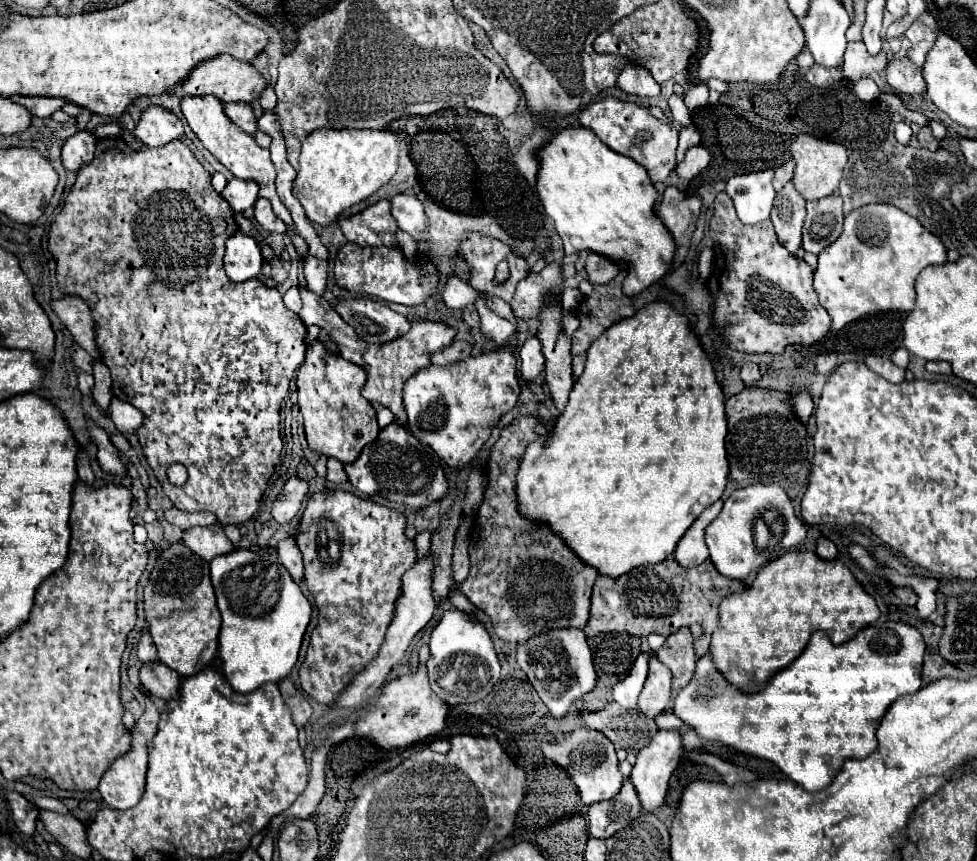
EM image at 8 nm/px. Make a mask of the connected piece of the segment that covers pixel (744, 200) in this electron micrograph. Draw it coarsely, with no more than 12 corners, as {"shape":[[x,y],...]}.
{"shape":[[773,170],[727,180],[743,224],[769,218]]}

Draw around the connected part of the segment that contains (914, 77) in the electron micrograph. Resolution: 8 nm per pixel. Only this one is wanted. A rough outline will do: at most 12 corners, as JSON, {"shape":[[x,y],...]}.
{"shape":[[893,58],[885,80],[901,94],[925,92],[921,68]]}

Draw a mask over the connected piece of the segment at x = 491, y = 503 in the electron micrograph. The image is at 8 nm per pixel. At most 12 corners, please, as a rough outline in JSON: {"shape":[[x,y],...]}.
{"shape":[[519,416],[487,460],[467,600],[517,644],[583,628],[595,568],[517,512],[547,430]]}

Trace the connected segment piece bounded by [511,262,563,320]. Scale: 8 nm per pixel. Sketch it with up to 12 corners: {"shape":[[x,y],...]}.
{"shape":[[557,262],[517,284],[513,314],[539,314],[551,292],[563,292]]}

